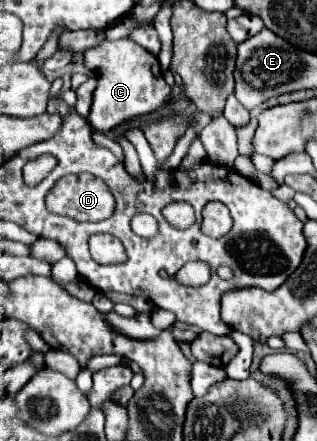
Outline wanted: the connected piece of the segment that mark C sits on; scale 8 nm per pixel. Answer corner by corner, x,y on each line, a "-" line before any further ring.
105,39
99,47
87,49
85,67
97,77
89,123
99,133
107,133
135,117
151,115
171,101
171,87
163,79
159,59
131,39

